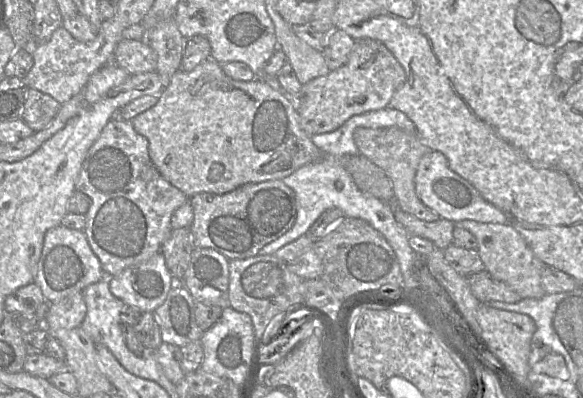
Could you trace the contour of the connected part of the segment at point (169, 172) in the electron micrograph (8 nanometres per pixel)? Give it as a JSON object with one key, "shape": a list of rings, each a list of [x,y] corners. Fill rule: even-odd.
{"shape":[[[212,58],[204,60],[189,72],[181,69],[176,71],[167,87],[160,92],[157,103],[150,109],[132,118],[131,124],[138,134],[148,140],[149,157],[161,176],[189,198],[200,192],[224,194],[247,183],[283,179],[303,165],[319,161],[325,156],[324,152],[312,142],[310,135],[302,129],[300,117],[292,98],[275,90],[261,78],[254,78],[251,81],[232,79],[224,73],[221,64]]]}

